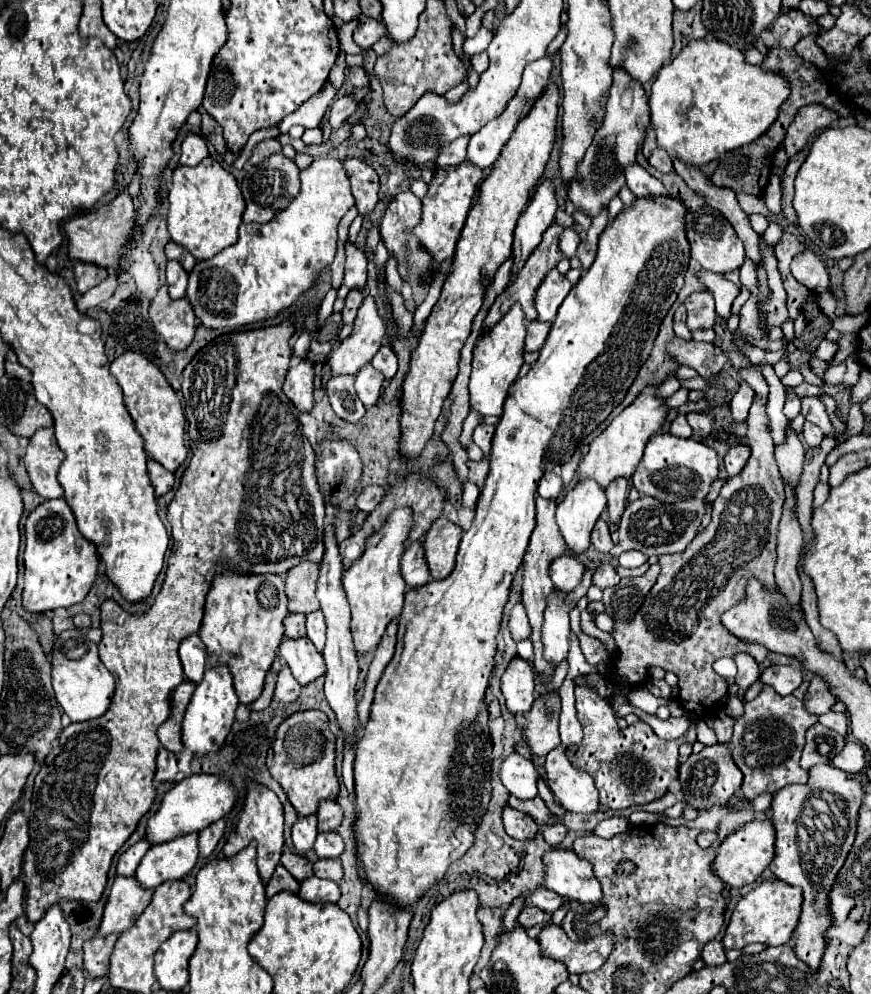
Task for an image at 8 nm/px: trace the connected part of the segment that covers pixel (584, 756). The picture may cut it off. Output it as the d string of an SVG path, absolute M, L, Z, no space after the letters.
M576 686L576 710L578 720L584 726L584 738L576 746L576 756L574 746L566 748L566 756L576 768L594 778L604 808L620 810L662 798L668 786L678 778L678 748L683 742L694 743L697 740L696 720L687 713L685 715L692 720L691 730L686 737L672 742L658 738L646 722L636 722L626 730L618 730L610 704L588 686Z

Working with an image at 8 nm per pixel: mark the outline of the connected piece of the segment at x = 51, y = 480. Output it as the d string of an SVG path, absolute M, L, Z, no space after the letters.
M40 428L30 438L24 456L24 466L28 470L34 490L46 500L64 496L64 488L60 488L60 482L56 480L56 472L62 460L64 460L64 452L56 444L54 428Z

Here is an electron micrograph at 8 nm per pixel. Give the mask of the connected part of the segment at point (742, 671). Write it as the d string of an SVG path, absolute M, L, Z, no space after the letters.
M736 654L734 662L738 666L738 674L736 674L736 684L740 686L740 696L760 678L760 670L758 670L758 662L748 656L748 654Z

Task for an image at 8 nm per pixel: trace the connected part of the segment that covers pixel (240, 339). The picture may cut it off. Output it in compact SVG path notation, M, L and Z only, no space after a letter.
M288 316L284 318L280 324L276 326L266 326L266 328L256 328L256 330L238 330L236 334L220 334L218 338L214 338L212 342L208 342L194 358L192 362L184 368L184 378L182 378L182 394L184 394L184 414L186 414L186 430L188 430L188 444L192 450L192 458L186 466L186 472L182 476L180 488L176 490L172 502L168 504L168 512L166 518L172 526L172 538L174 538L174 548L172 554L168 558L168 570L166 570L166 578L162 584L162 590L158 592L154 604L142 612L142 614L130 614L126 612L118 602L114 600L104 600L100 610L102 610L102 642L98 644L100 648L100 658L104 662L104 666L110 670L110 674L116 680L116 692L112 698L110 708L106 710L106 714L102 714L96 720L88 720L88 722L78 722L78 724L70 724L68 728L62 730L60 738L56 740L56 748L52 748L52 752L46 756L44 766L40 768L38 776L36 776L36 784L34 784L34 794L32 794L32 810L30 810L30 844L24 852L24 874L26 874L26 916L30 922L40 920L40 916L50 908L50 904L58 902L60 898L70 898L70 900L90 900L96 902L100 900L104 886L106 886L106 874L108 868L112 864L112 856L120 850L120 846L128 840L128 836L136 830L138 820L150 810L156 790L152 786L154 780L154 772L156 772L156 756L158 756L158 736L156 730L160 724L164 724L170 716L172 710L172 692L174 688L178 688L184 680L182 674L182 666L180 666L180 658L178 658L178 646L184 638L188 638L190 634L196 634L200 630L202 624L202 616L204 616L204 602L206 602L206 594L210 590L210 582L218 572L232 568L236 572L274 572L274 574L284 574L288 572L292 566L300 564L300 554L312 562L320 562L322 554L324 554L324 498L316 488L316 476L314 476L314 450L308 442L308 438L302 432L302 424L298 420L298 410L292 404L292 400L288 400L288 396L282 392L282 382L284 376L290 368L290 358L292 358L292 346L290 346L290 338L294 336L294 324L296 318Z

